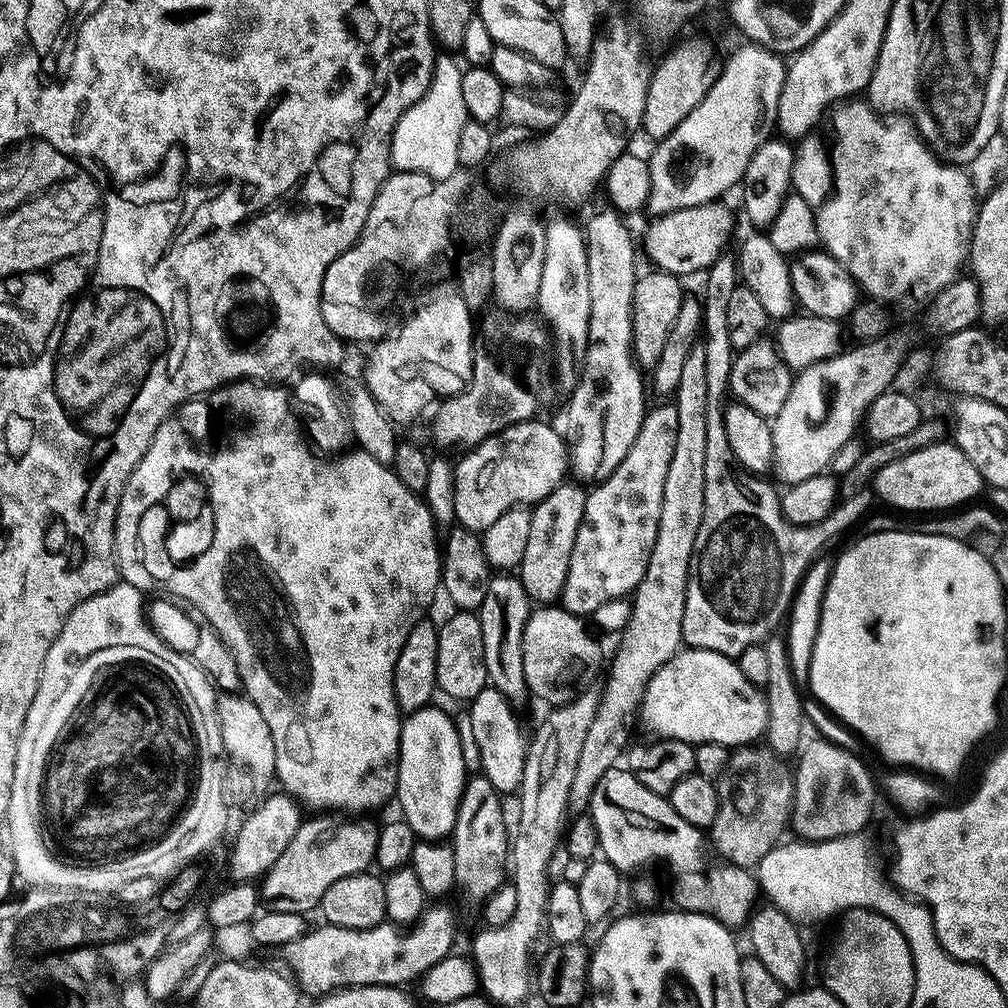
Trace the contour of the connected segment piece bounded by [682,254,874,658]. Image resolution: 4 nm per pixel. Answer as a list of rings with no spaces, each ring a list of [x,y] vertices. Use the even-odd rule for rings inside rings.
[[[721,255],[708,267],[704,278],[702,343],[706,350],[706,398],[708,399],[706,402],[706,502],[702,524],[698,526],[698,534],[694,538],[694,550],[690,554],[686,606],[682,614],[682,634],[685,645],[714,650],[723,656],[738,658],[742,650],[746,650],[752,644],[764,642],[779,629],[776,628],[779,624],[781,627],[796,590],[800,587],[805,572],[808,571],[809,564],[821,555],[823,548],[820,547],[831,536],[846,531],[871,506],[874,496],[871,491],[860,491],[841,499],[822,522],[791,524],[782,514],[778,492],[764,481],[763,475],[746,471],[738,462],[738,458],[734,458],[734,450],[730,450],[730,437],[726,435],[724,409],[726,397],[729,395],[728,379],[734,355],[734,349],[730,346],[730,333],[726,326],[726,305],[730,302],[730,294],[738,286],[735,255]]]

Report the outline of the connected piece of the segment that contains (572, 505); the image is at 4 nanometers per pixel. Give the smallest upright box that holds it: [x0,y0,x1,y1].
[518,482,588,606]

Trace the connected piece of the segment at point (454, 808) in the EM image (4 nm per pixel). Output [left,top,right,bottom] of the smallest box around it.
[394,707,466,842]

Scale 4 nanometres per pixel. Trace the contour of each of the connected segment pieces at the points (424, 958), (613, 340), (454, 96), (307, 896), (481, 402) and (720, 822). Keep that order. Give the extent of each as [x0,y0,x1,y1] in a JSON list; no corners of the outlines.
[[278,902,456,998],[558,206,646,482],[391,55,470,180],[259,814,380,914],[432,314,550,450],[710,746,794,870]]

